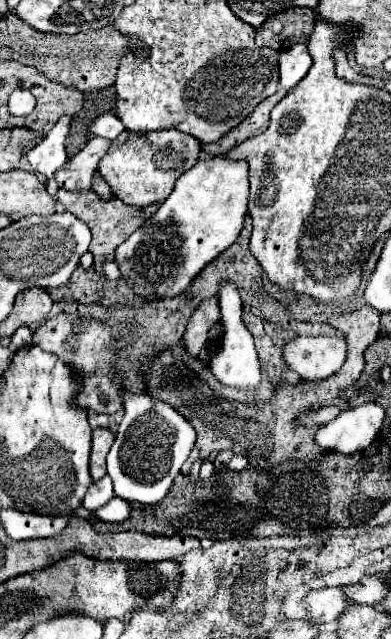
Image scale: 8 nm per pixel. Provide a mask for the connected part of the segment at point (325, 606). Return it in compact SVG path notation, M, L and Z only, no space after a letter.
M341 587L311 591L305 601L313 623L335 623L341 613L351 605Z

